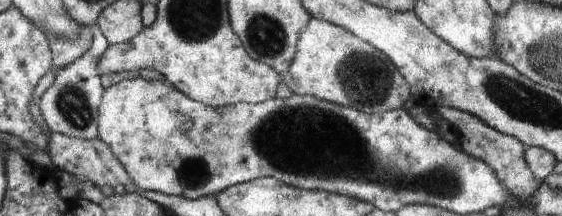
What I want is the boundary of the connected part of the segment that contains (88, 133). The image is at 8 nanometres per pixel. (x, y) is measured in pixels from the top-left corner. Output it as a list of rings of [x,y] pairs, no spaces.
[[[97,24],[89,27],[92,45],[79,59],[66,65],[55,76],[53,85],[42,95],[39,109],[51,133],[67,135],[81,140],[99,139],[99,108],[105,95],[98,76],[98,60],[111,46]]]

